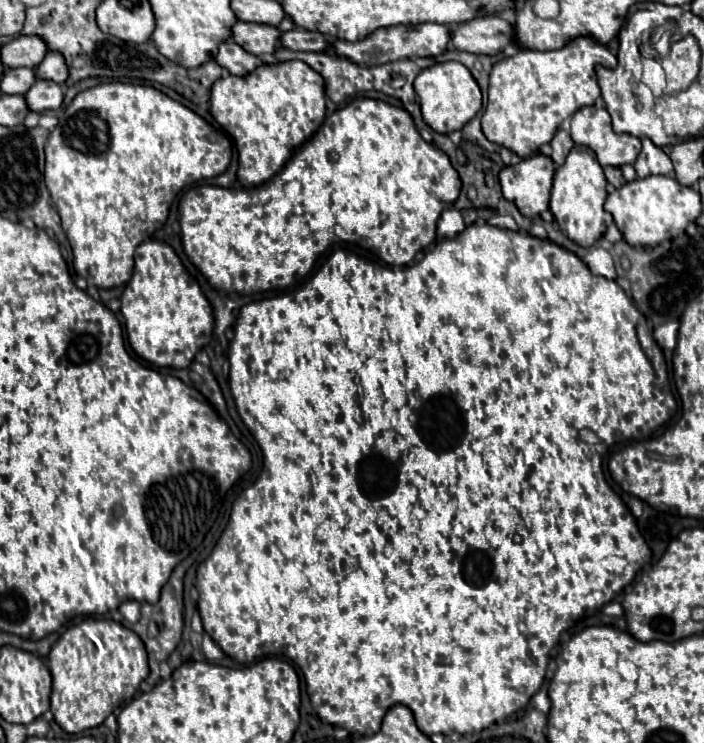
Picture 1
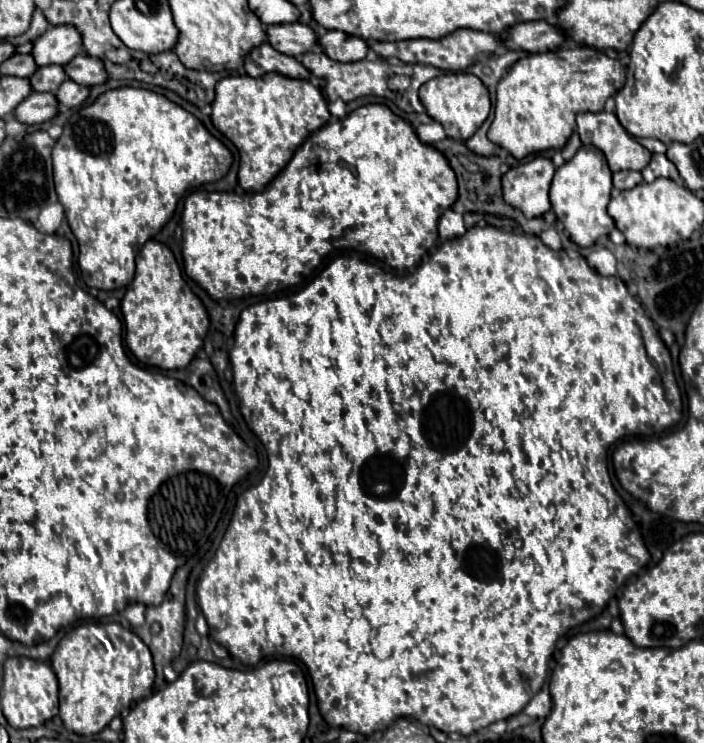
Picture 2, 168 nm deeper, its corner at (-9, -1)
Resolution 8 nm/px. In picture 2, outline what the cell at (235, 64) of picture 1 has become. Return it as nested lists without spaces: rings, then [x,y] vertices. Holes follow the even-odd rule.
[[[269,43],[253,49],[245,59],[245,71],[251,77],[261,77],[265,73],[281,73],[291,79],[311,79],[311,71],[295,57],[279,53]]]

